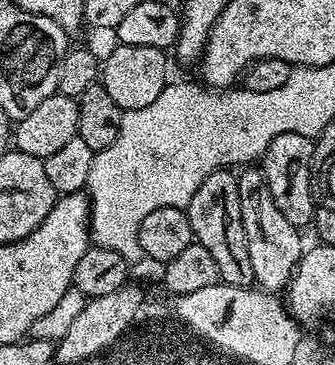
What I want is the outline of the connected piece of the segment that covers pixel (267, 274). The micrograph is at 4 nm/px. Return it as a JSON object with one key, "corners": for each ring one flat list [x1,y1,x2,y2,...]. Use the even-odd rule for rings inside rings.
{"corners":[[245,167,237,173,237,186,239,187,239,199,241,200,241,214,243,215,243,231,247,235,247,252,251,254,251,271,253,280,262,290,281,291,289,284,293,273,297,269,297,264,301,262,303,244,298,226,287,223,287,218,283,216,283,211,275,207,271,199,271,187,267,187,267,179,262,175,260,168]]}

